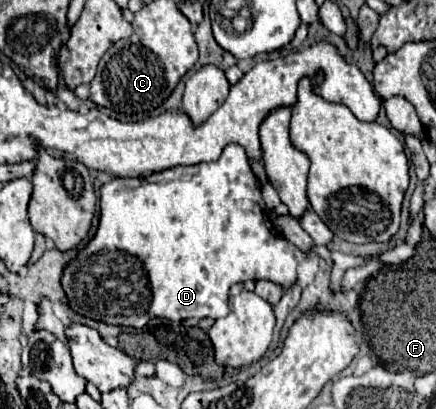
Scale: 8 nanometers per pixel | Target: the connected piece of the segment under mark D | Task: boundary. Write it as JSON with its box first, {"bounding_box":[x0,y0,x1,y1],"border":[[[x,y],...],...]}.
{"bounding_box":[61,144,305,328],"border":[[[229,144],[215,162],[175,166],[147,178],[113,178],[103,184],[97,234],[63,270],[61,286],[71,306],[83,316],[143,328],[151,318],[223,318],[229,312],[227,292],[235,282],[269,280],[289,288],[303,260],[305,254],[271,228],[261,188],[243,146]]]}

